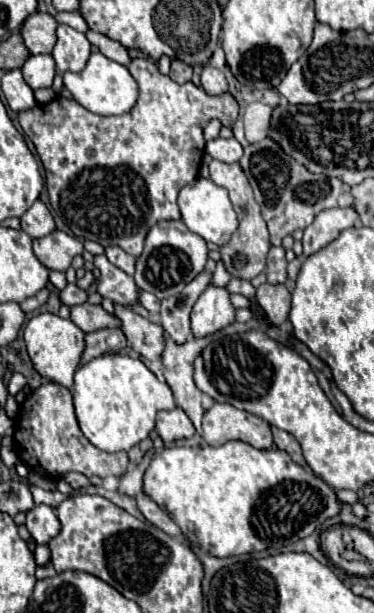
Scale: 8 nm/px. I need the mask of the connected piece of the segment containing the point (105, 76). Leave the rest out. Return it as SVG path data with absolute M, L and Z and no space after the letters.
M91 53L87 67L79 73L65 71L63 85L65 85L65 89L71 91L73 99L79 105L83 105L85 109L89 109L97 115L123 115L137 101L137 83L131 77L131 73L127 71L127 67L119 65L117 61L107 59L103 53Z

